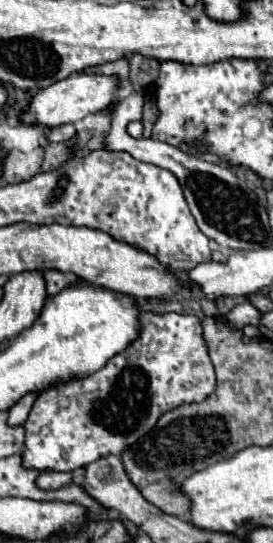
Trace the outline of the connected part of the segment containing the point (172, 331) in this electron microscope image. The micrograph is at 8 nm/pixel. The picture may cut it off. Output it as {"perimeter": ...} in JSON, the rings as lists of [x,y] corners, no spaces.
{"perimeter":[[[142,311],[138,315],[138,323],[142,325],[140,329],[140,335],[122,351],[118,353],[118,357],[112,357],[98,373],[92,373],[90,377],[82,377],[82,381],[70,381],[70,385],[58,385],[58,389],[48,389],[46,393],[40,393],[26,423],[24,423],[24,429],[26,429],[26,451],[22,453],[22,463],[24,467],[28,469],[50,469],[50,471],[74,471],[82,465],[88,465],[100,457],[106,457],[106,455],[120,455],[126,447],[130,447],[132,443],[136,443],[142,435],[146,435],[154,425],[156,421],[160,419],[162,413],[166,411],[172,411],[184,403],[198,403],[198,401],[204,401],[216,387],[216,377],[214,377],[214,367],[210,363],[210,357],[208,357],[208,351],[206,351],[206,345],[204,345],[204,339],[202,339],[202,325],[200,325],[200,319],[196,315],[178,315],[178,313],[152,313],[152,311]]]}

